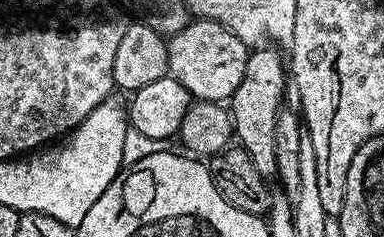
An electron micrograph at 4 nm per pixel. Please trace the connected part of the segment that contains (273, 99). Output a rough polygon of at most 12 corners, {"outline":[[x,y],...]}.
{"outline":[[258,47],[228,108],[237,144],[278,176],[276,115],[288,65]]}

